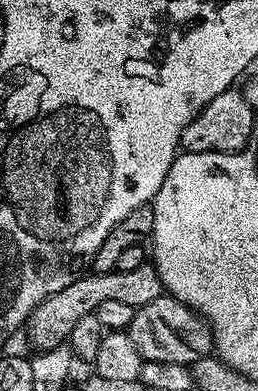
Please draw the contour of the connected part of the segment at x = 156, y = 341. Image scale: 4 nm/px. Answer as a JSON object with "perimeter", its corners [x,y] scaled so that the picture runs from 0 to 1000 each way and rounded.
{"perimeter":[[[640,749],[523,793],[496,852],[512,862],[512,882],[527,882],[566,923],[744,934],[829,898],[829,852],[810,824],[729,780]]]}

